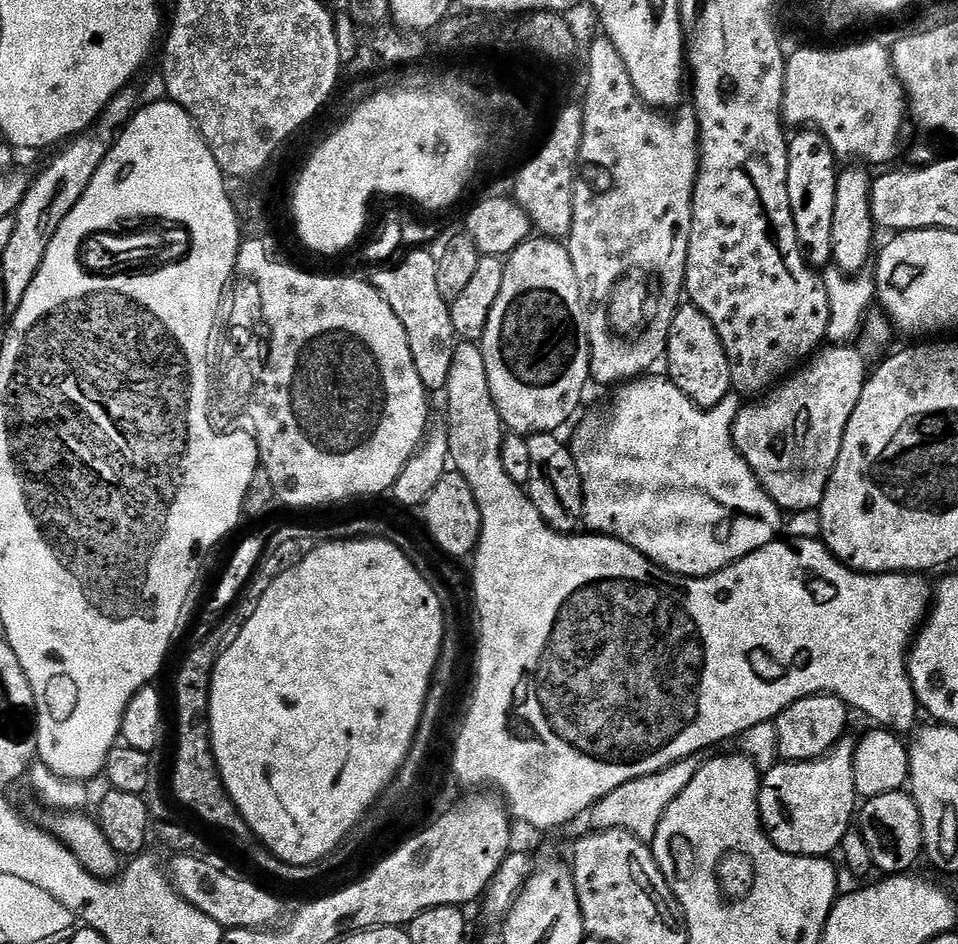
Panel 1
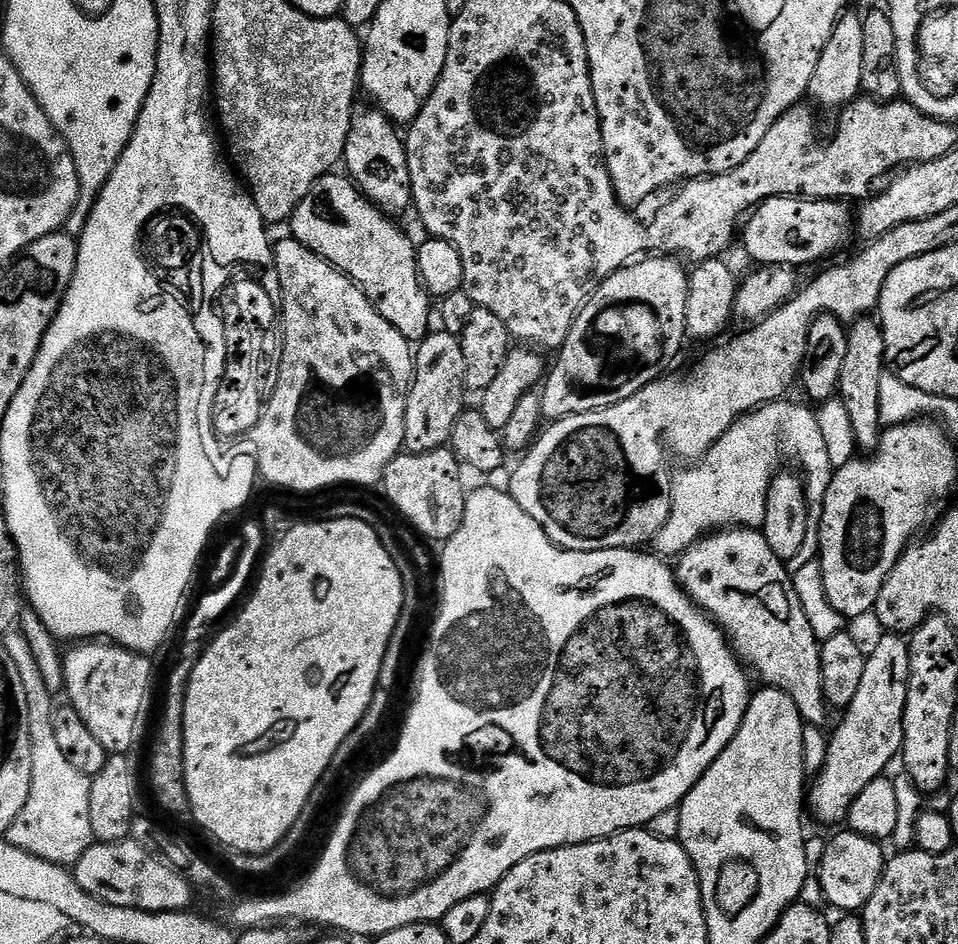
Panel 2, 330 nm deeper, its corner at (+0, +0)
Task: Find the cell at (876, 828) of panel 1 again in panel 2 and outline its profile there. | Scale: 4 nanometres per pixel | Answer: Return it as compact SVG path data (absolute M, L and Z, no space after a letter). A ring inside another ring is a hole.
M840 830L828 844L824 857L820 860L820 877L818 883L824 892L828 904L841 908L844 914L856 914L864 909L866 902L878 890L878 882L884 873L886 855L885 845L878 840L871 840L851 830Z

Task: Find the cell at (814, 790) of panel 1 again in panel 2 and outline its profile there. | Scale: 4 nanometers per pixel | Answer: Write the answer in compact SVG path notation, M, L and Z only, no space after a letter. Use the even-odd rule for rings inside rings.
M884 634L881 640L877 642L876 649L867 653L868 661L866 662L866 671L862 674L862 686L858 686L858 694L854 694L854 702L850 702L850 706L843 713L844 718L840 722L836 733L831 733L828 742L828 753L826 754L826 762L822 766L822 770L815 777L816 785L810 788L810 812L817 816L824 824L840 824L843 825L848 818L850 806L854 806L854 798L858 798L858 794L862 794L862 790L866 790L866 786L870 786L870 782L877 780L879 776L885 775L889 770L888 763L892 759L901 755L904 746L904 711L906 710L906 698L908 697L908 683L910 682L910 650L908 649L908 640L900 634Z

